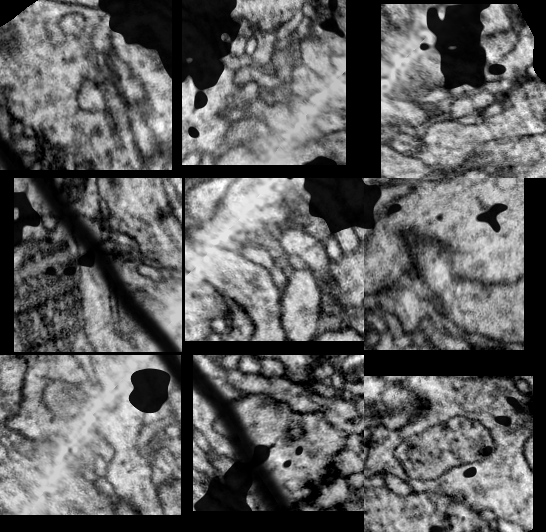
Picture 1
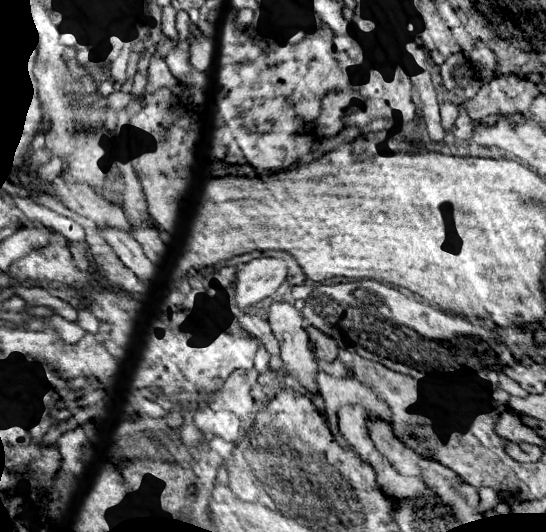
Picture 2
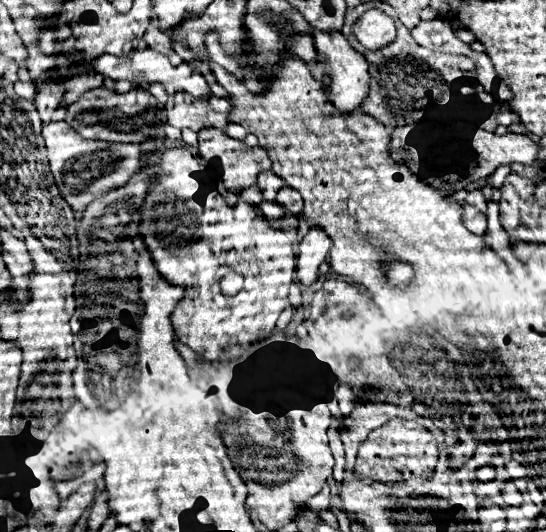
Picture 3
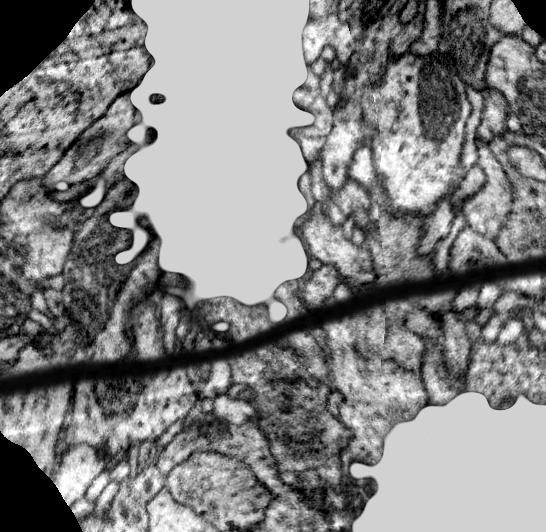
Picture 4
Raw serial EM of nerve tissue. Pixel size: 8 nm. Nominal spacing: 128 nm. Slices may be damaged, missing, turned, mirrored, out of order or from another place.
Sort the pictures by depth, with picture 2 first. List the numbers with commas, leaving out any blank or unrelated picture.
2, 1, 4, 3

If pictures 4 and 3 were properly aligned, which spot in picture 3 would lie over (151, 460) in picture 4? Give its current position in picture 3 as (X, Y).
(331, 475)

